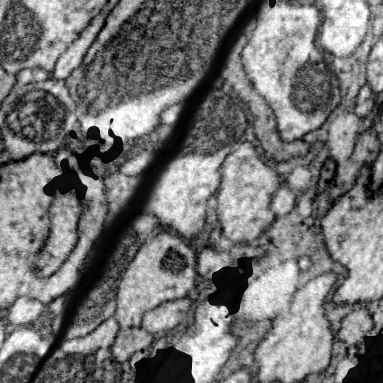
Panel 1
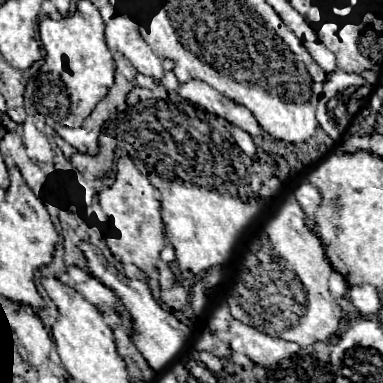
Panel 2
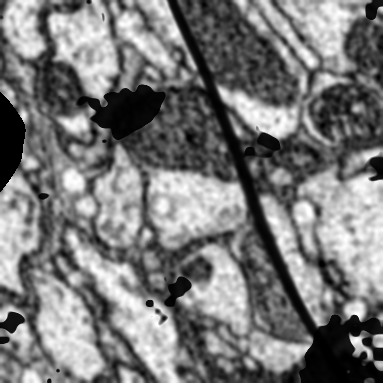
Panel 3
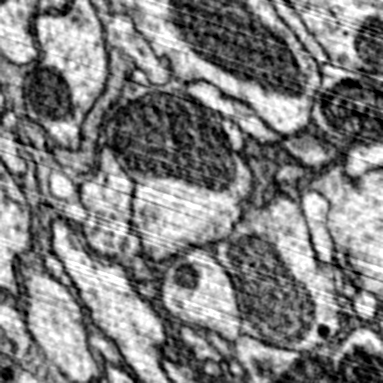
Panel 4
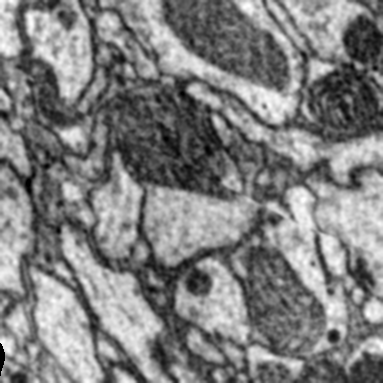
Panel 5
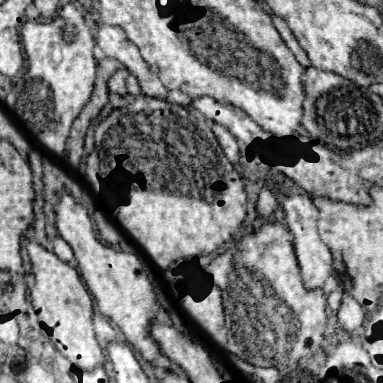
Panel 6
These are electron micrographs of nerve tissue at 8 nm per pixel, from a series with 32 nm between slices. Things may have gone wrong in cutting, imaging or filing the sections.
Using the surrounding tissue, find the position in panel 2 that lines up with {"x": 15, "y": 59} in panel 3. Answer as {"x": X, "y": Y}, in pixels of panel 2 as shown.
{"x": 5, "y": 66}

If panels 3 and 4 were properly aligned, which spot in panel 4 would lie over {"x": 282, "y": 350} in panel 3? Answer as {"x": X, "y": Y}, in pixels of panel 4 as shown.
{"x": 271, "y": 355}

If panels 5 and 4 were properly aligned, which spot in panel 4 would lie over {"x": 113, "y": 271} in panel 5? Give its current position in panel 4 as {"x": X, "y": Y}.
{"x": 102, "y": 265}

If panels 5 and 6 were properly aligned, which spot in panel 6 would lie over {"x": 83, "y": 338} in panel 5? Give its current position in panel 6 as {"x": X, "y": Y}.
{"x": 84, "y": 319}

